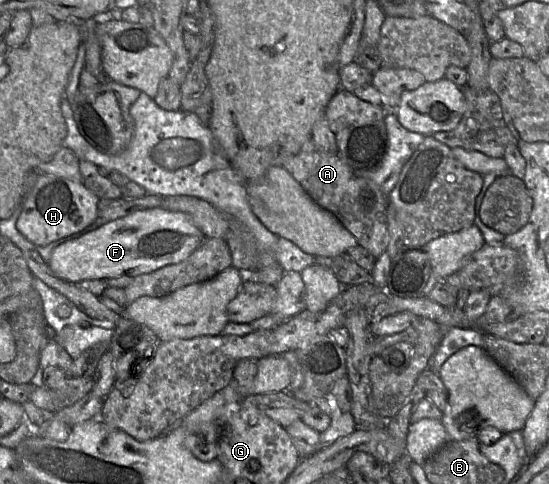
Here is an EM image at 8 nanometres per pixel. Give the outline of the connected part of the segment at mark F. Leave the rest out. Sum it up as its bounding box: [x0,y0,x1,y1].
[47,207,204,284]

